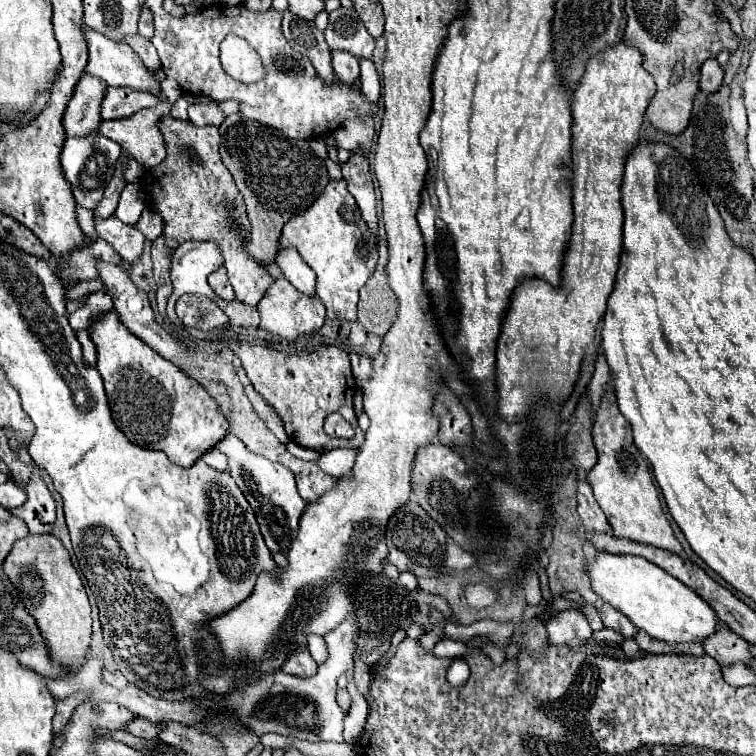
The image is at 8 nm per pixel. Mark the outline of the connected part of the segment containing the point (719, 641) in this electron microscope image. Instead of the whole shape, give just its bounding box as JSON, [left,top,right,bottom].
[703,624,751,664]

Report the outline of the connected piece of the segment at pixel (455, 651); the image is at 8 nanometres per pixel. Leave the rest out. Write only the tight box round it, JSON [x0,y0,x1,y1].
[433,638,471,658]

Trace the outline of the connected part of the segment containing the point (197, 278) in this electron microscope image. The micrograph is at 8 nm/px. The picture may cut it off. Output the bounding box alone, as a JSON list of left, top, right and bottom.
[167,242,223,326]

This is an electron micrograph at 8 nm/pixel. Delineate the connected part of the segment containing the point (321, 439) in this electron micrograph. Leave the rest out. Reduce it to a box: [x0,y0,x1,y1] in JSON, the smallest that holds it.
[229,340,365,452]

